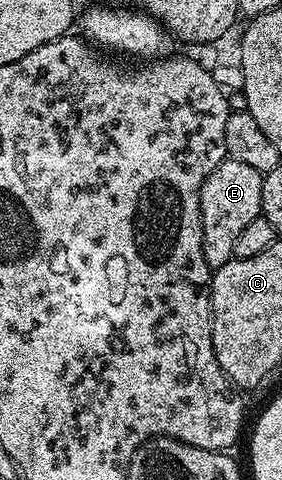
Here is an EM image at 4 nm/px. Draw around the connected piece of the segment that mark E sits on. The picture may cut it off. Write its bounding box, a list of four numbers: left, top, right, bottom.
[200,157,263,269]

